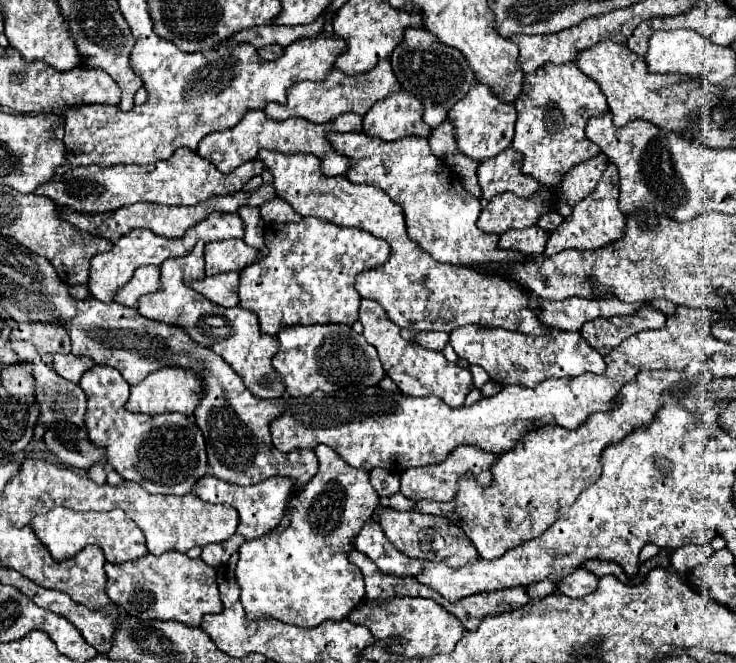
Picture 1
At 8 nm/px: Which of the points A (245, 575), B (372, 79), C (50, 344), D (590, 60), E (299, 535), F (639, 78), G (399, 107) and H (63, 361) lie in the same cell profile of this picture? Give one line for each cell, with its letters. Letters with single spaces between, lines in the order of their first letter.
A E
B
C
D F
G
H

